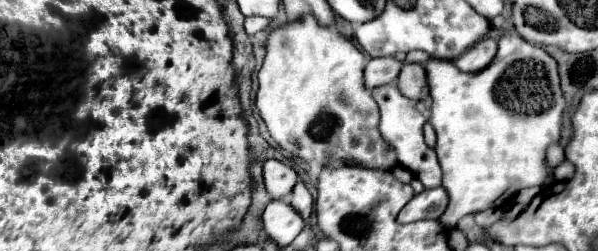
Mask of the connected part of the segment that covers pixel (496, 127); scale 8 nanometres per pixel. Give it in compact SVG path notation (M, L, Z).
M508 27L506 35L498 41L494 61L478 73L462 73L452 61L440 59L432 59L424 67L432 95L430 121L438 137L434 149L444 173L442 187L446 185L450 197L450 203L438 221L446 227L456 227L458 217L496 207L502 197L510 197L510 193L518 193L522 187L540 187L548 175L544 167L546 147L560 141L562 115L566 111L556 61L542 47L522 41L512 27Z

